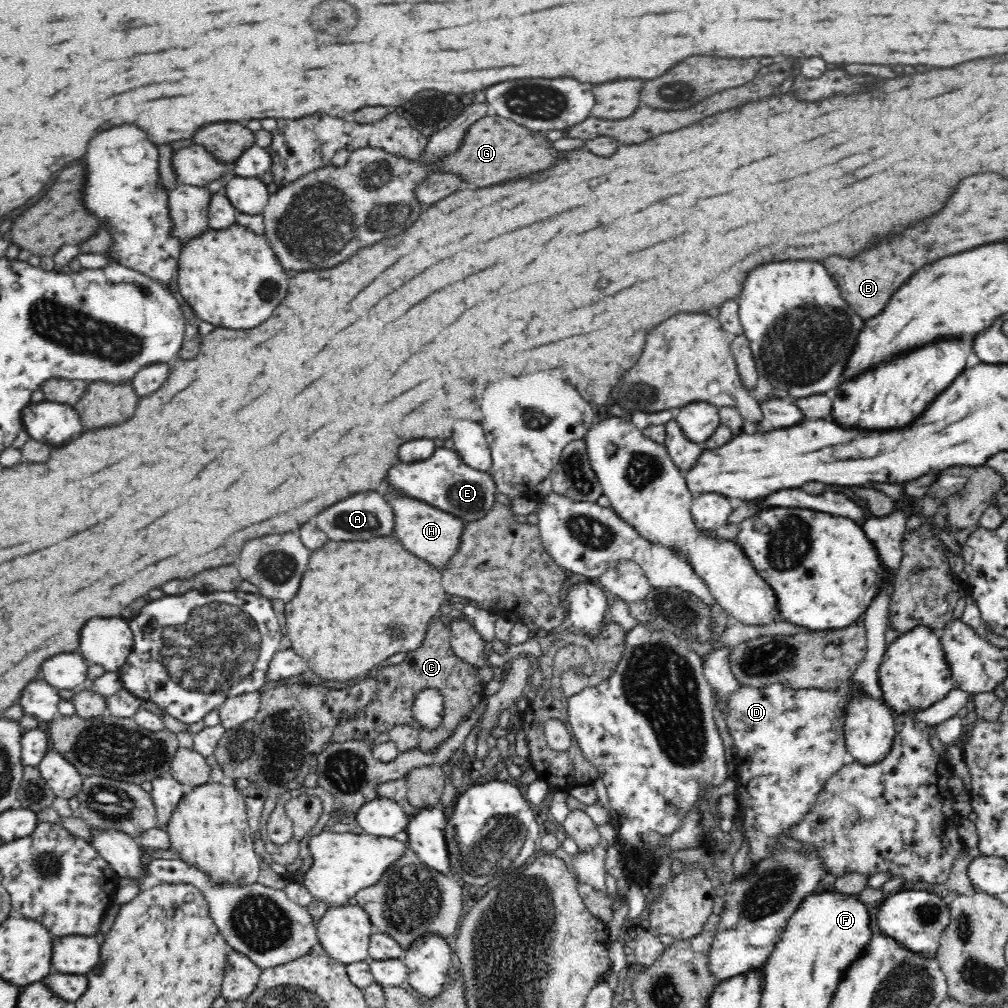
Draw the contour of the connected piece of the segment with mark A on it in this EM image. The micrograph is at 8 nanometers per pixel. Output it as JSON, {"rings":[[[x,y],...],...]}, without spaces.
{"rings":[[[378,492],[354,494],[316,516],[320,530],[328,534],[330,540],[370,540],[374,536],[386,536],[394,530],[395,516],[391,504]]]}

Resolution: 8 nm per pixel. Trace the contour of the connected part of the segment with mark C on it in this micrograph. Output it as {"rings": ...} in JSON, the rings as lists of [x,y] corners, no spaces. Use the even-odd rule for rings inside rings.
{"rings":[[[438,616],[435,617],[428,626],[426,638],[424,638],[420,648],[407,652],[400,664],[383,666],[381,670],[377,671],[374,677],[379,689],[377,697],[364,706],[362,710],[348,718],[342,718],[336,723],[332,733],[333,742],[363,740],[372,744],[381,732],[389,732],[396,725],[408,725],[418,731],[418,747],[424,752],[434,752],[444,740],[452,736],[452,732],[456,730],[462,716],[477,710],[482,700],[486,698],[484,693],[486,683],[482,682],[479,677],[478,667],[464,662],[454,654],[450,637],[450,626],[444,625]],[[423,688],[436,688],[442,693],[444,699],[442,722],[432,732],[421,728],[412,714],[415,694]]]}

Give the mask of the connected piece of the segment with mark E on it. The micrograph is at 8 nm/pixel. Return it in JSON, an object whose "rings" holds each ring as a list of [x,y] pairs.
{"rings":[[[438,446],[438,452],[428,460],[414,464],[400,462],[388,472],[388,478],[400,494],[424,501],[466,523],[484,518],[496,503],[497,488],[491,474],[468,466],[454,449],[444,446]]]}

